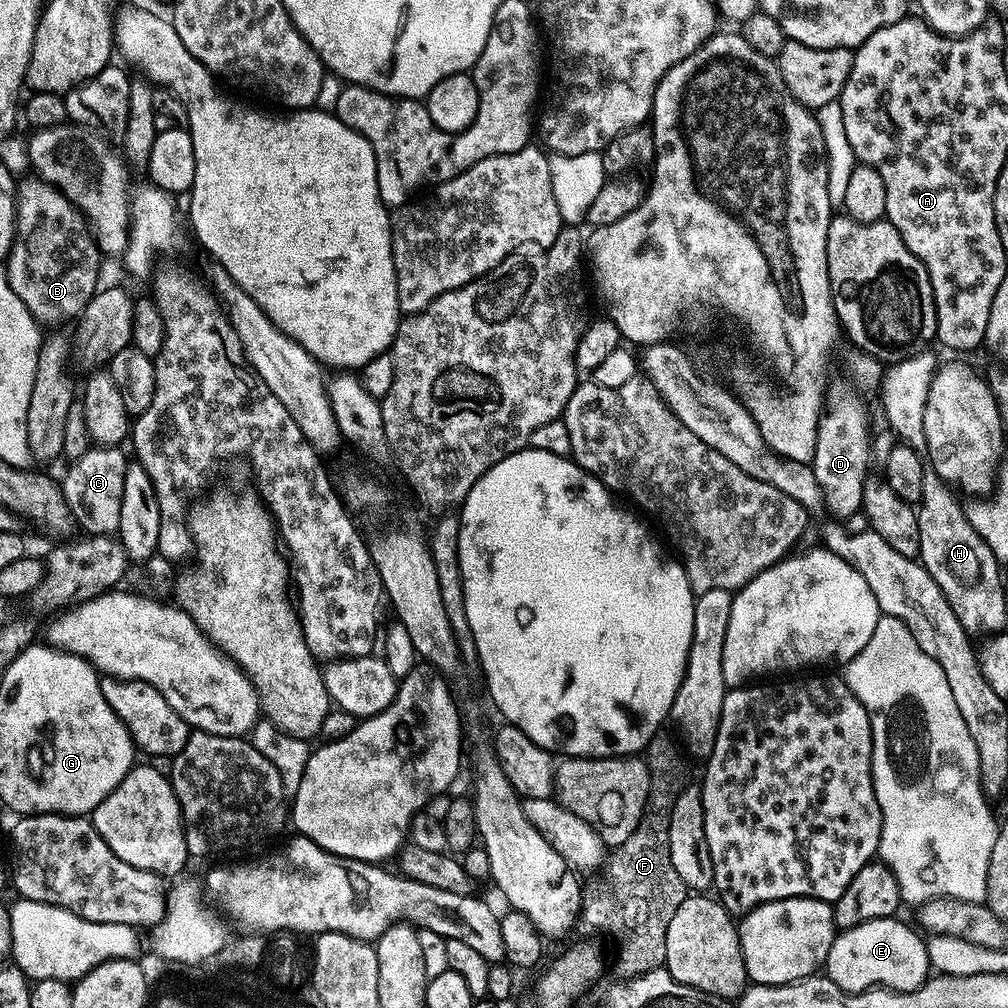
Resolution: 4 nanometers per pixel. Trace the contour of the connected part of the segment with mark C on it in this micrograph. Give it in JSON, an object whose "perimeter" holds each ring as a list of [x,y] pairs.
{"perimeter":[[[93,446],[82,458],[67,465],[68,473],[62,479],[64,503],[67,511],[93,536],[112,536],[119,533],[122,518],[122,482],[130,463],[116,446]]]}

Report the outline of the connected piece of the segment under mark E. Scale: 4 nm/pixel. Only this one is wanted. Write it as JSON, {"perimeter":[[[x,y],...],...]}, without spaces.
{"perimeter":[[[887,916],[837,931],[828,955],[827,979],[833,980],[849,994],[874,988],[886,988],[889,992],[913,992],[915,988],[922,987],[924,981],[929,979],[930,965],[925,937],[920,937],[921,933],[913,928],[903,924],[900,918]]]}

